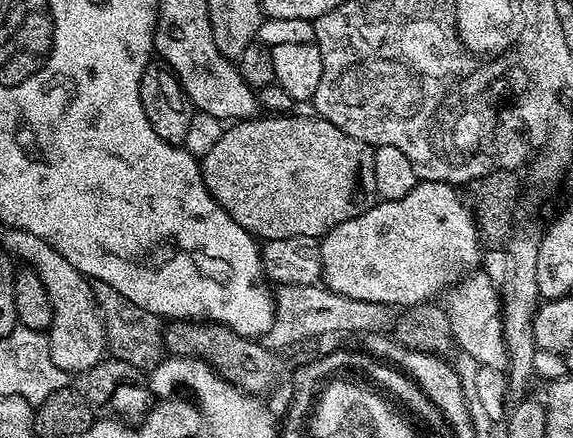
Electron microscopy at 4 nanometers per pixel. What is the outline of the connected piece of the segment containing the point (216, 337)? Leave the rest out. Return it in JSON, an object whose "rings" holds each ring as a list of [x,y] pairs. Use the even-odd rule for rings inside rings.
{"rings":[[[172,320],[165,328],[165,348],[173,356],[191,356],[195,360],[204,360],[211,365],[224,380],[230,380],[232,384],[244,390],[259,390],[263,388],[279,372],[279,360],[272,349],[267,348],[258,339],[250,336],[238,336],[232,328],[226,328],[223,324],[210,322],[196,322],[194,320]]]}

